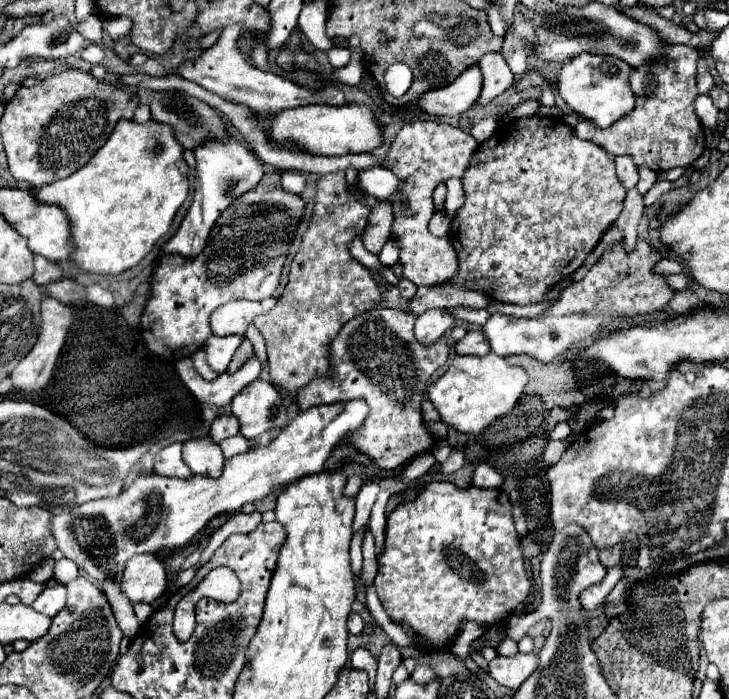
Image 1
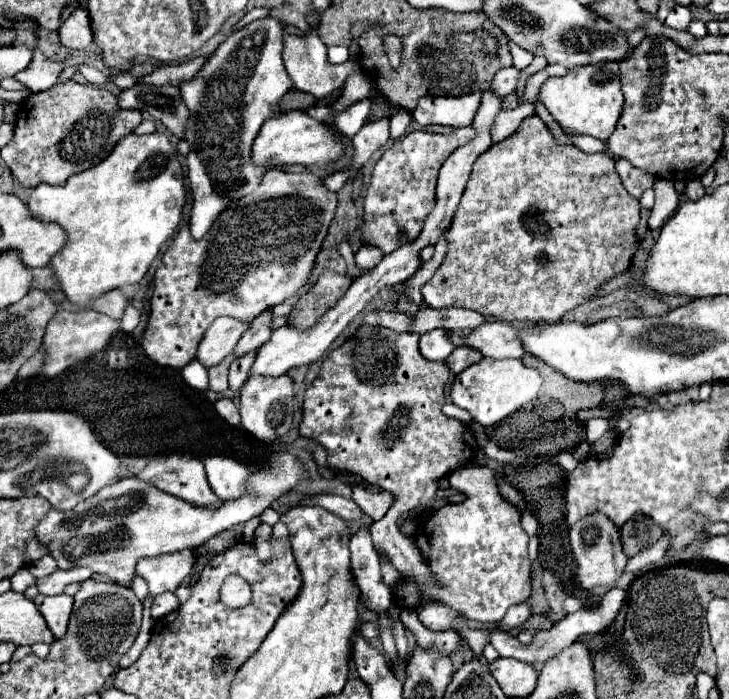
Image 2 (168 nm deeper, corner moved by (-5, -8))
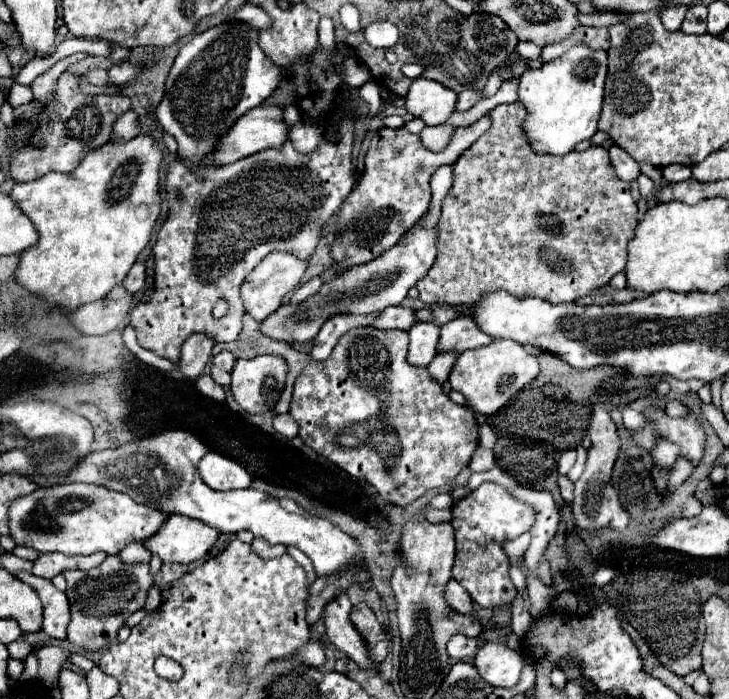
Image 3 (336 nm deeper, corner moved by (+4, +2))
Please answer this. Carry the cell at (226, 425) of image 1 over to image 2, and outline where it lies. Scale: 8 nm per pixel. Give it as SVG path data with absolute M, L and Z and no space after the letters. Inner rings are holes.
M219 398L219 400L215 400L215 410L217 410L219 416L221 416L225 422L229 422L231 426L237 426L237 424L239 424L239 410L237 410L237 406L233 404L233 400L229 400L229 398Z

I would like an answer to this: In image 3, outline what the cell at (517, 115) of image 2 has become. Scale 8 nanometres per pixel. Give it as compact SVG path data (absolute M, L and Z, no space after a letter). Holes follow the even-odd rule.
M490 114L482 116L470 126L456 128L450 144L442 152L428 150L418 134L412 134L406 126L392 130L380 128L372 132L368 152L364 158L364 170L356 190L346 198L340 210L340 220L336 226L336 240L332 242L332 258L340 266L366 264L388 248L392 248L420 218L428 208L430 198L430 176L442 164L454 164L462 150L472 146L490 126Z

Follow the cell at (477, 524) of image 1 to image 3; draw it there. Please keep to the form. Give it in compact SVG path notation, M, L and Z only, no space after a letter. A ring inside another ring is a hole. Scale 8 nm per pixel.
M486 482L468 496L456 500L452 506L456 558L452 566L452 578L460 582L470 598L480 608L500 608L508 606L516 596L516 588L508 576L510 558L504 552L504 544L516 540L534 524L534 510L518 500L514 500L502 486Z

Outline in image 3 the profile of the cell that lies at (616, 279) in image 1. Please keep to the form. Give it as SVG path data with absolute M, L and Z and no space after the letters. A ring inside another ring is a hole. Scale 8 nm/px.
M458 316L458 318L450 320L448 324L440 326L438 352L444 352L444 350L464 352L468 348L488 346L490 342L494 342L494 338L484 334L472 316Z

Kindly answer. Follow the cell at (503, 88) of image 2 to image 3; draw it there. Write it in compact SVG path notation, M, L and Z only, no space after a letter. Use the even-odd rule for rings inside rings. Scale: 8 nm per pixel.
M464 90L464 92L460 92L458 94L458 104L456 104L456 110L468 110L468 108L472 108L478 100L480 100L480 90Z

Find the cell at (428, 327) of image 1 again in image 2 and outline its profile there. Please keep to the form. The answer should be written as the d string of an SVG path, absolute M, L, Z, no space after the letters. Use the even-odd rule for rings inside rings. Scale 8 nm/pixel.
M431 330L419 340L419 352L433 362L443 362L453 350L455 346L449 342L445 330Z

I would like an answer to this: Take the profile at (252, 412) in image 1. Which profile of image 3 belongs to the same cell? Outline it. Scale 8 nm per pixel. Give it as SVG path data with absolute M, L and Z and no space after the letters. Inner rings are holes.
M256 356L252 360L238 360L236 368L232 370L232 396L238 402L238 406L248 414L266 414L272 412L280 392L284 388L288 374L288 364L280 356Z

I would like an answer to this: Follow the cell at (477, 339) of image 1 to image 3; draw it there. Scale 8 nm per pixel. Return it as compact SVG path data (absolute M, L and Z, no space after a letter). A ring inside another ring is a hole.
M440 352L432 360L432 364L428 364L428 372L432 374L432 378L436 382L444 384L448 380L448 376L450 376L450 370L452 370L456 358L458 358L458 352Z

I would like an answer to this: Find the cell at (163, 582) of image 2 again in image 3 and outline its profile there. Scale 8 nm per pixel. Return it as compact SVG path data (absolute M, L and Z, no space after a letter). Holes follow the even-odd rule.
M176 514L170 516L162 530L148 538L144 546L150 554L158 556L162 564L190 564L208 554L218 534L216 528L210 528L204 522Z

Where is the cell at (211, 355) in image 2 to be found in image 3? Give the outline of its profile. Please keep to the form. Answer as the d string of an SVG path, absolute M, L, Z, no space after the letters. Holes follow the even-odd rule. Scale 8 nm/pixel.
M192 334L182 344L182 356L180 356L180 372L186 378L198 378L208 364L212 350L216 346L216 340L208 334Z

